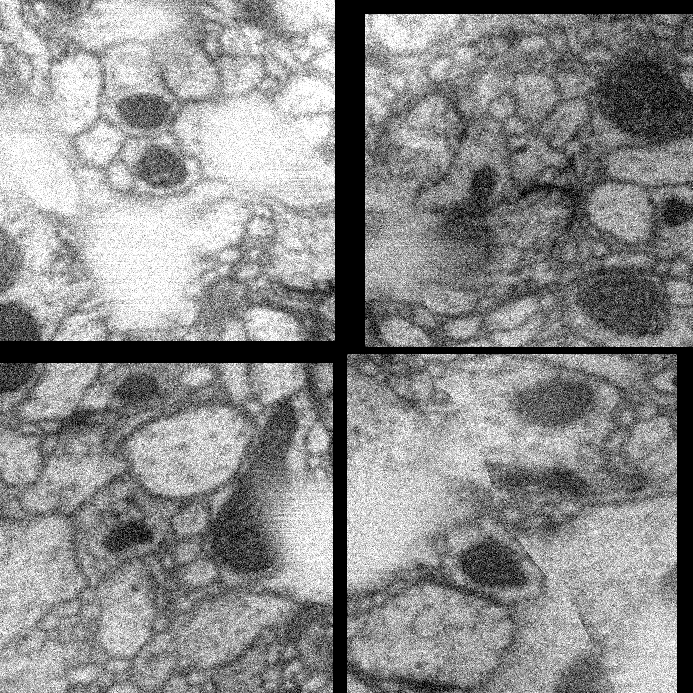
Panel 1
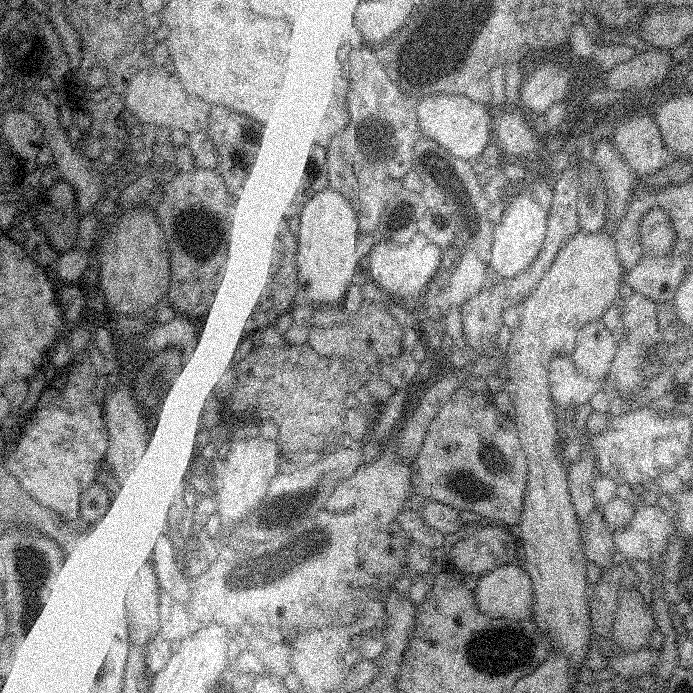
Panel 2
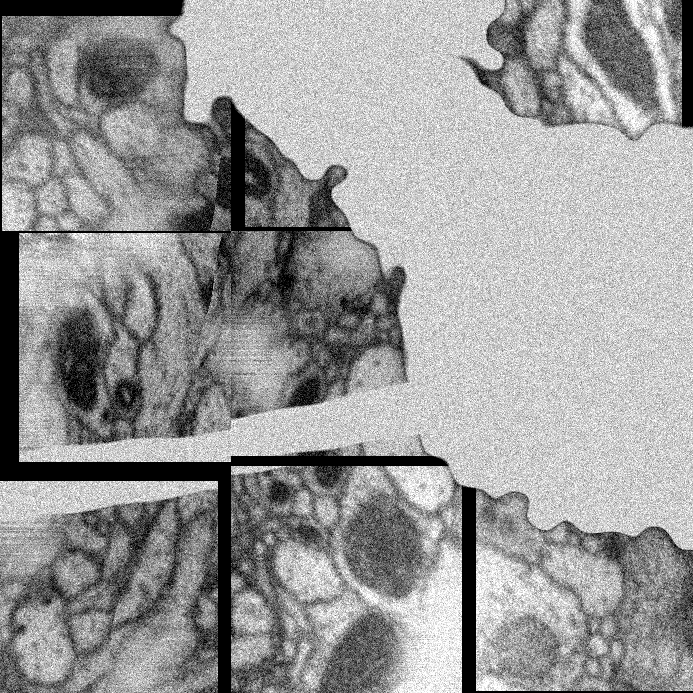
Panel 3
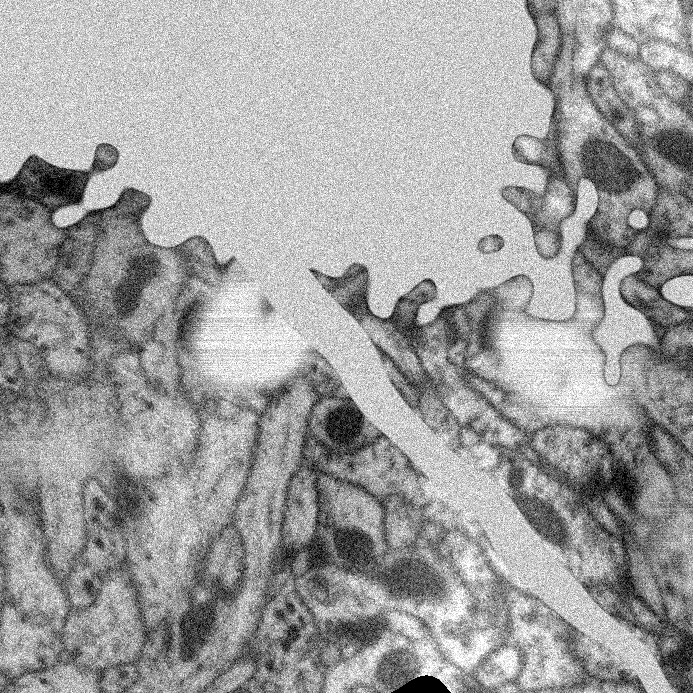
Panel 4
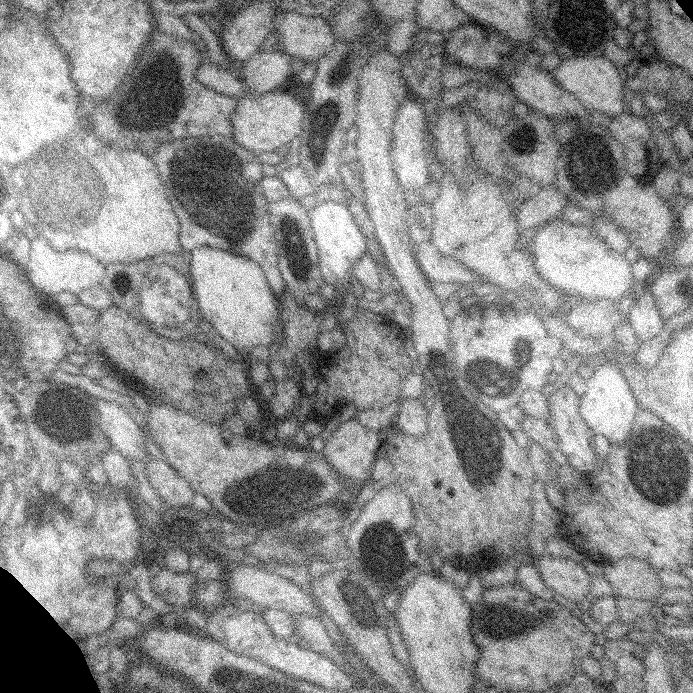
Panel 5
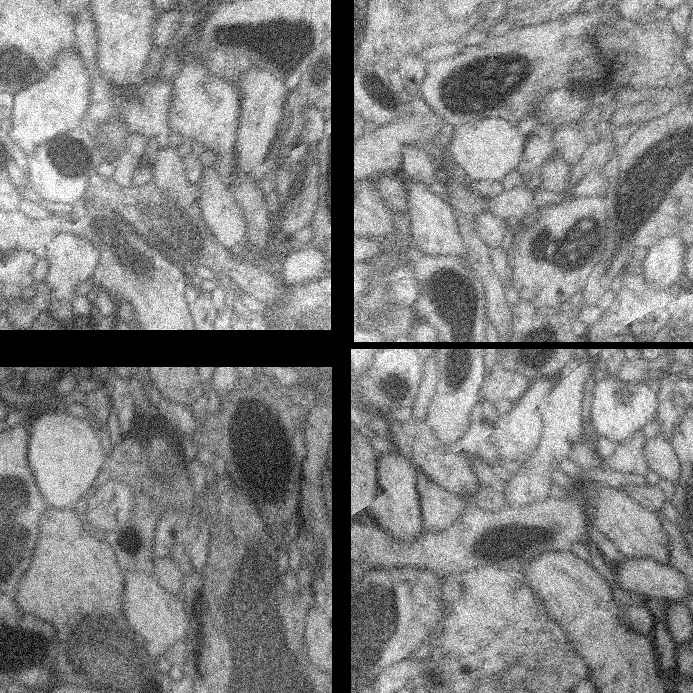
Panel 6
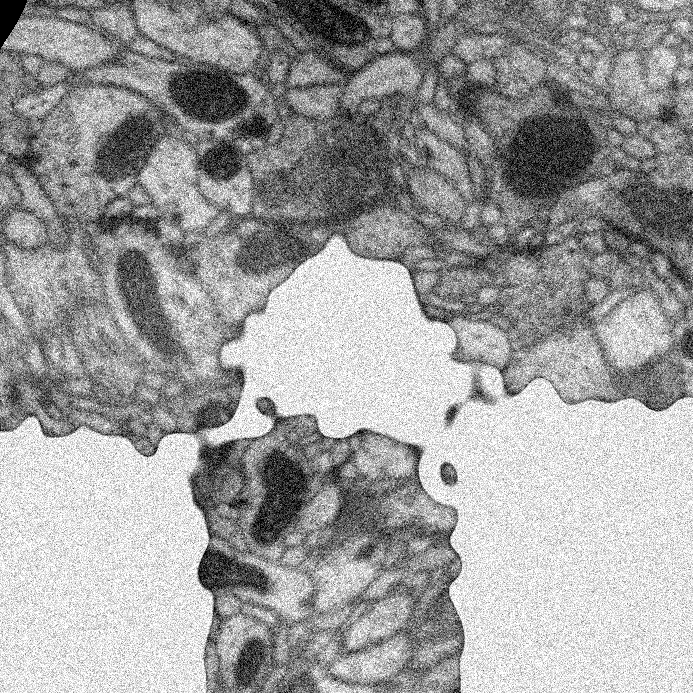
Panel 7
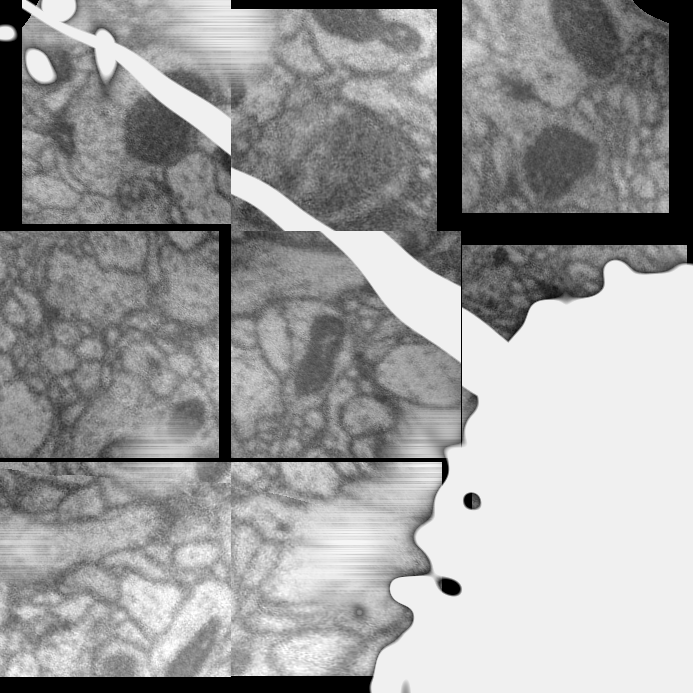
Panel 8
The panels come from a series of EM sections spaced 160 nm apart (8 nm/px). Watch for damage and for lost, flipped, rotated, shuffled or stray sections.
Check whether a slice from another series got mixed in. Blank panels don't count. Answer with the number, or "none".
4

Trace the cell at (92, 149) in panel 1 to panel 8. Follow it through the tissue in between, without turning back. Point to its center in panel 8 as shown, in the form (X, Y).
(306, 656)

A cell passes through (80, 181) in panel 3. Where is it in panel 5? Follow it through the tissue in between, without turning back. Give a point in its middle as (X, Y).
(600, 319)

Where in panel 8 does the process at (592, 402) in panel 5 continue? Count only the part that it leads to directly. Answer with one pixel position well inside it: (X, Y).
(24, 422)

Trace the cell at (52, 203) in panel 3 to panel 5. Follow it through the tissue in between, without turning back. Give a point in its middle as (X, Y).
(643, 316)

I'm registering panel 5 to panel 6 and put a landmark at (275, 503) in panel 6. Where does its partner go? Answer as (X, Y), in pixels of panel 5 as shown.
(32, 386)

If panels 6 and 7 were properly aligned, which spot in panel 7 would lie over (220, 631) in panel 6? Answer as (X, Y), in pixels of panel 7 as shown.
(672, 237)

